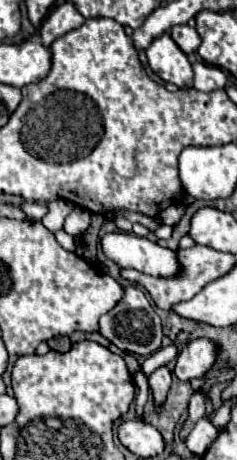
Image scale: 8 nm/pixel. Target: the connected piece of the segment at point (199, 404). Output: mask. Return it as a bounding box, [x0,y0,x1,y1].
[181,389,207,439]

